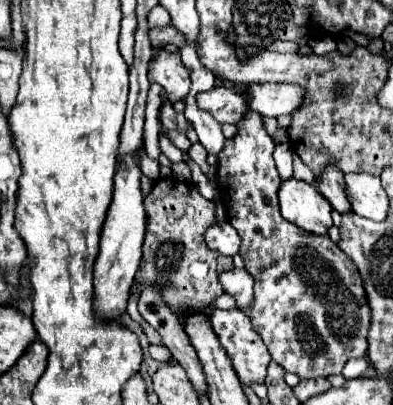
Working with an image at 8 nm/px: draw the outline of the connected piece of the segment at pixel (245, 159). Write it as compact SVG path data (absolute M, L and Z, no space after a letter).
M249 111L249 117L245 117L245 121L241 121L237 127L237 135L227 139L221 157L217 157L217 189L221 193L229 223L237 229L243 241L241 257L245 259L245 269L255 279L255 303L253 307L245 309L245 313L253 321L253 329L257 329L265 341L273 361L277 361L285 371L295 373L301 379L317 379L341 373L349 359L363 357L367 353L371 307L367 303L359 271L327 235L313 235L283 219L277 201L281 179L273 161L275 143L265 131L261 115Z

